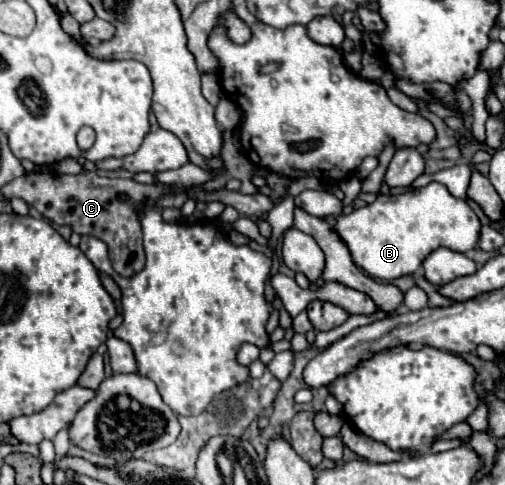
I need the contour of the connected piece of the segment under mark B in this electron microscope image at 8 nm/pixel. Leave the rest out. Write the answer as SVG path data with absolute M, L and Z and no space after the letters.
M430 182L424 188L408 190L398 196L378 194L378 198L350 214L336 218L336 234L350 248L352 262L372 278L394 280L414 274L428 252L444 246L456 252L468 252L480 236L480 220L466 200L454 198L444 184Z

